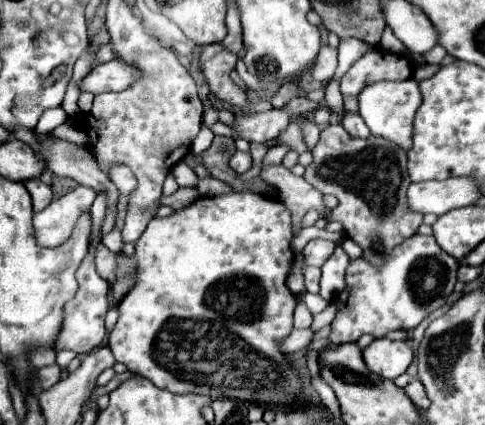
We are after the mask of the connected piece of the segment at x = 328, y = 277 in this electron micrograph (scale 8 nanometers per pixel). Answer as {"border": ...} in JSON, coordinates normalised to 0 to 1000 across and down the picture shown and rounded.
{"border":[[[695,569],[687,602],[662,626],[662,696],[670,706],[682,706],[687,692],[703,687],[711,678],[711,635],[720,621],[720,602],[703,584],[703,569]]]}

